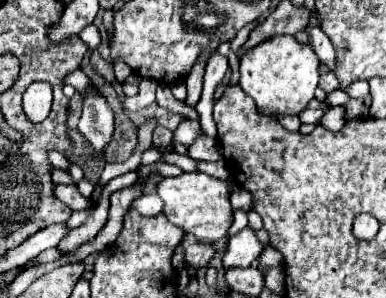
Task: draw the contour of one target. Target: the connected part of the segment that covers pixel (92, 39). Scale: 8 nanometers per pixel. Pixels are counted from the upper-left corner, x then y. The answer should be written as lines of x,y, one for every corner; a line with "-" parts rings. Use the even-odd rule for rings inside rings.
88,26
88,28
84,28
84,32
82,32
82,40
90,46
90,50
94,50
94,48
98,48
98,44
100,44
100,32
96,30
96,34
94,34
94,26

